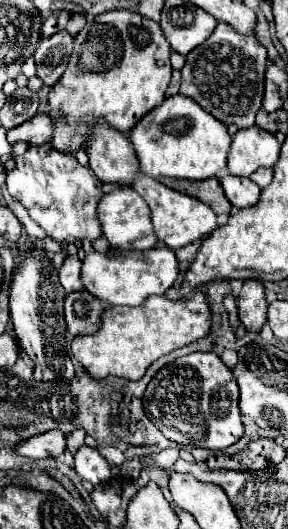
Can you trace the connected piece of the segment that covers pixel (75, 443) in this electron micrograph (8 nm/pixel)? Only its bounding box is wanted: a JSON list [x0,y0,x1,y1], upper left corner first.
[67,430,85,454]

